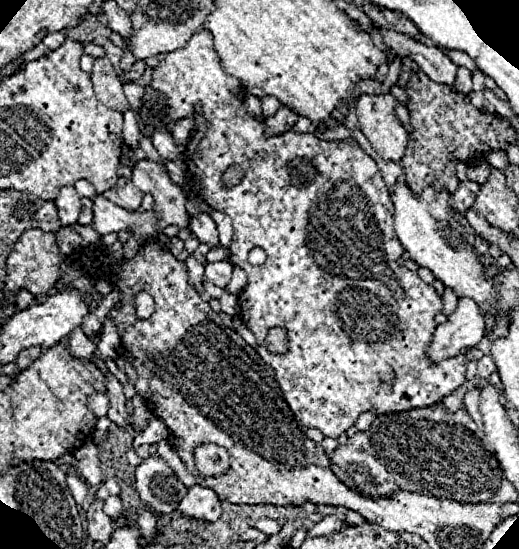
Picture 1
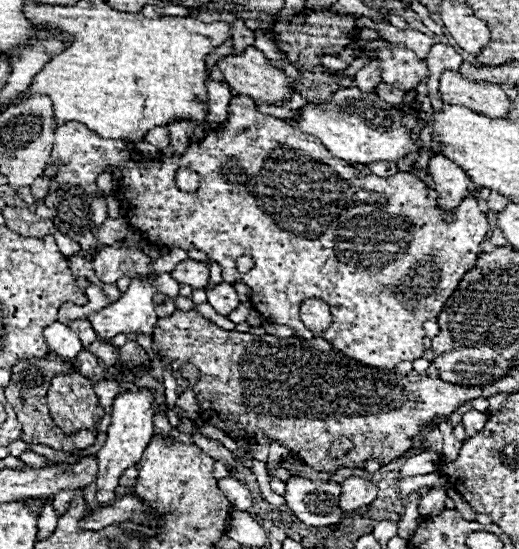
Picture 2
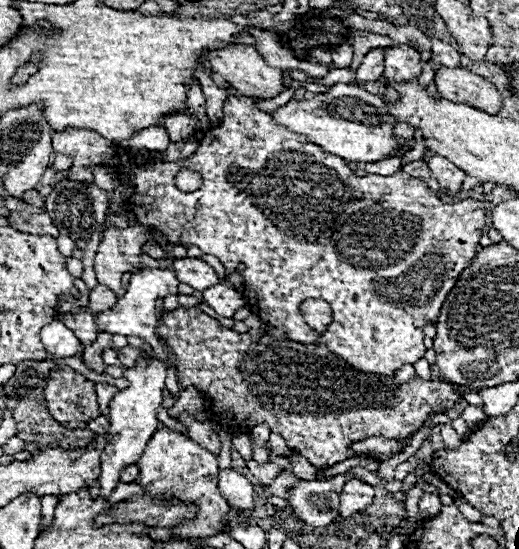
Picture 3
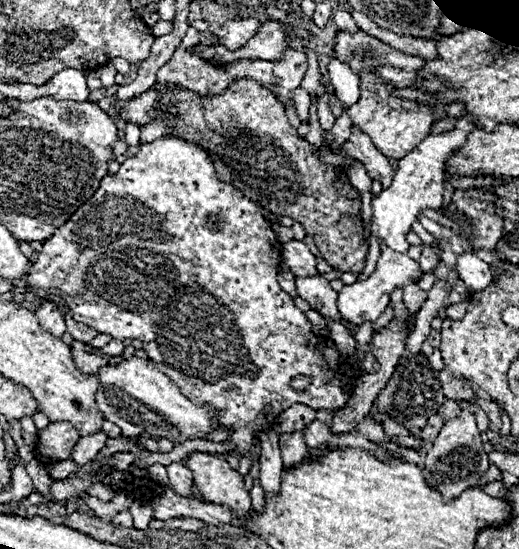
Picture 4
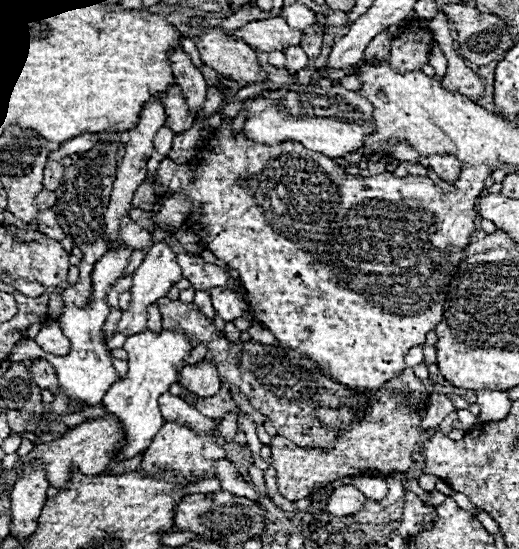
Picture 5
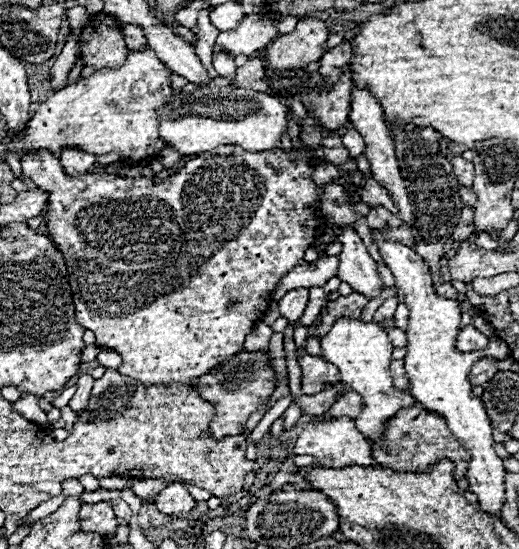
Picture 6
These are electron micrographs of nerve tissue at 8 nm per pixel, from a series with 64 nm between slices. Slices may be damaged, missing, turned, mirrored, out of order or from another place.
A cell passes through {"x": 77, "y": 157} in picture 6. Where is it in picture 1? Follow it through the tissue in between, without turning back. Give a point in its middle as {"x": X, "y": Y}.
{"x": 463, "y": 330}

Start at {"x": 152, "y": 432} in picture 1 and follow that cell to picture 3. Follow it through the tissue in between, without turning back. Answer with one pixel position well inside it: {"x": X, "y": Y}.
{"x": 278, "y": 445}

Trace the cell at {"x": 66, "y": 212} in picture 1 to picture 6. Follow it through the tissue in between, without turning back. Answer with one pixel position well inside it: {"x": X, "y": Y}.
{"x": 468, "y": 340}

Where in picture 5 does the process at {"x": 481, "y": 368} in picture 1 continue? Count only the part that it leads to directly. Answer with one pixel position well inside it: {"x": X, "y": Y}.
{"x": 513, "y": 186}

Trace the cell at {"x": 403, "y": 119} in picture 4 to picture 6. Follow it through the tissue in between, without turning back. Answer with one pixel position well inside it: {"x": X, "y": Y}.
{"x": 335, "y": 443}

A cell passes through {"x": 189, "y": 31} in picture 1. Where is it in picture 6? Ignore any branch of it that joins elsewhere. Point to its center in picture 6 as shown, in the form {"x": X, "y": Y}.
{"x": 497, "y": 163}

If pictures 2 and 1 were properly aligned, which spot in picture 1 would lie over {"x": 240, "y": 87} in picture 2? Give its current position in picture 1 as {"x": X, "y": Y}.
{"x": 362, "y": 116}

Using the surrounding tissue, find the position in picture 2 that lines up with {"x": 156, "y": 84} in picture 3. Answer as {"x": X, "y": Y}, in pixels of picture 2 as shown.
{"x": 156, "y": 84}

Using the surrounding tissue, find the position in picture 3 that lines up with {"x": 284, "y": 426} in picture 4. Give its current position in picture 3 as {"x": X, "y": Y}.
{"x": 192, "y": 137}

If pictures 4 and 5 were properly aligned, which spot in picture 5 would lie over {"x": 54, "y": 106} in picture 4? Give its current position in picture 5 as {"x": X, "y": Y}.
{"x": 505, "y": 376}

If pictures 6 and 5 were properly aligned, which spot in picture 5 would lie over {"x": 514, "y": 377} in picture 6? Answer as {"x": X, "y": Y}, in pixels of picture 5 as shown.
{"x": 4, "y": 377}

